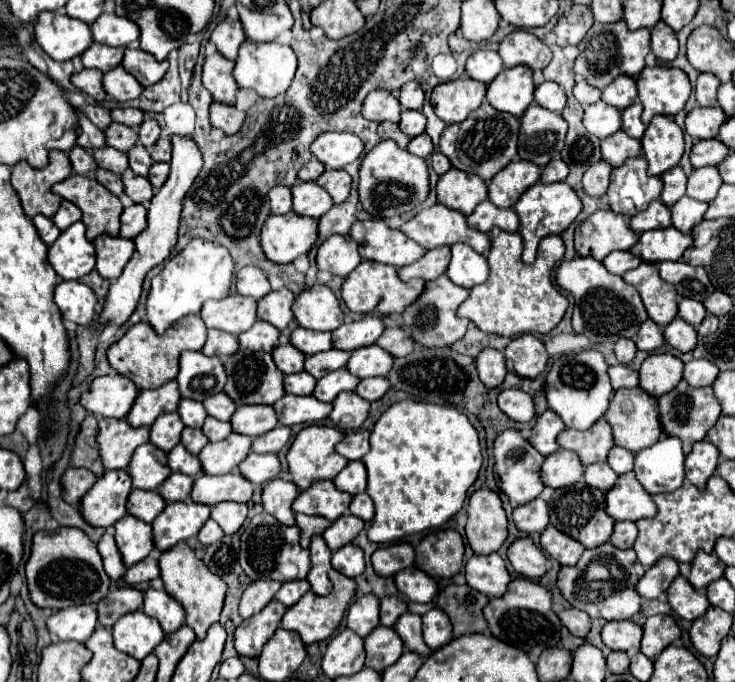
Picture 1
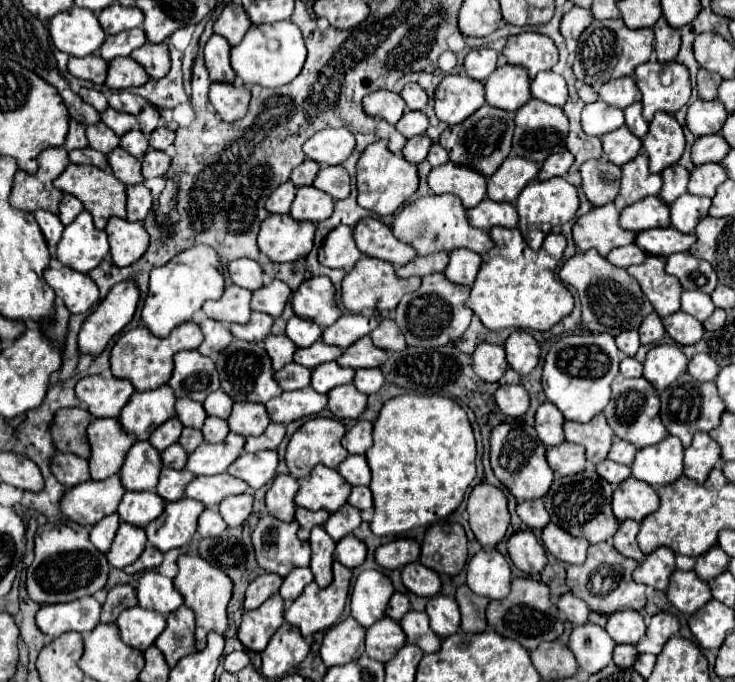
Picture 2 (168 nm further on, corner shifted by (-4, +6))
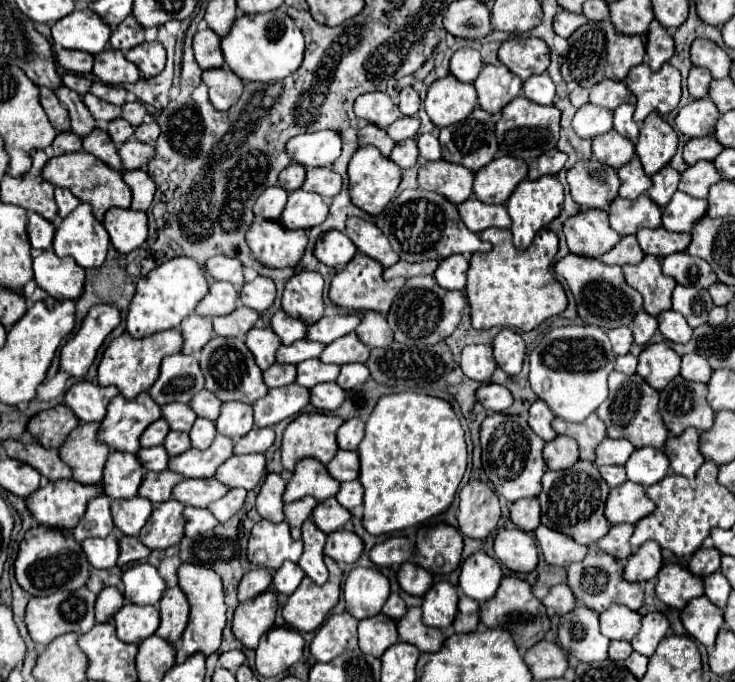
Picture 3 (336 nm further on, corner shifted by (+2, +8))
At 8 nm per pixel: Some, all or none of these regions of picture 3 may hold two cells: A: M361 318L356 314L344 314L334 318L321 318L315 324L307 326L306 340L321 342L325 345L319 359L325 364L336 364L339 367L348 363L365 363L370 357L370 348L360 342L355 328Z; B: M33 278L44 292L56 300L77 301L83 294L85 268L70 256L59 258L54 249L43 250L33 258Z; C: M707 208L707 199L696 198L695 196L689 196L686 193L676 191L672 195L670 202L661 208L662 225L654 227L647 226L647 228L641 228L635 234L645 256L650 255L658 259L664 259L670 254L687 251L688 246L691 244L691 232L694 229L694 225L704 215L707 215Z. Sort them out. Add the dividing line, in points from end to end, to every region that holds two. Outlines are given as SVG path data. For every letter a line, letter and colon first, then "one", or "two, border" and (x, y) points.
A: two, border (353, 332), (346, 333), (325, 345)
B: one
C: two, border (660, 226), (672, 231), (690, 233)

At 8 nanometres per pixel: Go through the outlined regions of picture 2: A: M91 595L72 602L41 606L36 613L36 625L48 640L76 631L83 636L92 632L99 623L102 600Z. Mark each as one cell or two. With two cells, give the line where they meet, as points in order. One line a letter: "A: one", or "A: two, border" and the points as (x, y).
A: one

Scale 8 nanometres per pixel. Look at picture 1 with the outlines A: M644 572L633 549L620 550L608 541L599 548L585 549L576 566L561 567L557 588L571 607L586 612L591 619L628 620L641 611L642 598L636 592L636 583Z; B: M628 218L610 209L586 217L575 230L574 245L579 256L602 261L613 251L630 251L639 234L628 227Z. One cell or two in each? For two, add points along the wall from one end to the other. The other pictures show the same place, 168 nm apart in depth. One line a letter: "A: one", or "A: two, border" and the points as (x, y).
A: one
B: one

